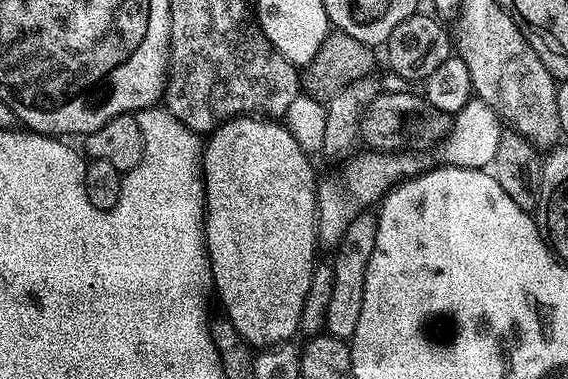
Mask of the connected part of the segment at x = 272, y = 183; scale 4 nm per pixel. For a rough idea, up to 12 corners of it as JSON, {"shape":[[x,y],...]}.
{"shape":[[241,115],[202,149],[223,316],[293,340],[318,264],[313,158]]}

